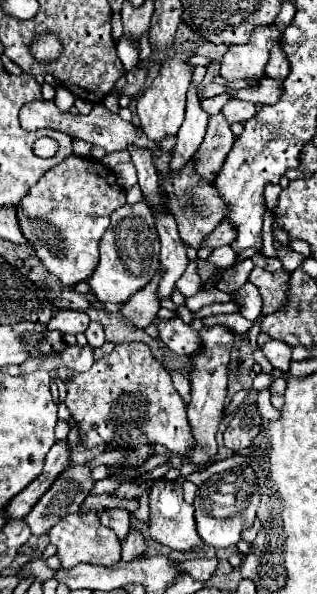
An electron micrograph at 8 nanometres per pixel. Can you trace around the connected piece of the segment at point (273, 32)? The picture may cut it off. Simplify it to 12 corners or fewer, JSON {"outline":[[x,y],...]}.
{"outline":[[275,24],[257,26],[243,46],[223,56],[225,80],[265,74],[269,50],[279,44]]}

